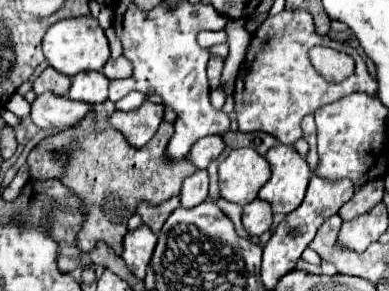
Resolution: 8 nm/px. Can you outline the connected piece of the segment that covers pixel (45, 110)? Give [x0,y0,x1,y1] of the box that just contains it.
[30,92,90,128]

